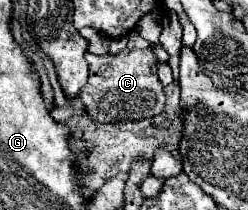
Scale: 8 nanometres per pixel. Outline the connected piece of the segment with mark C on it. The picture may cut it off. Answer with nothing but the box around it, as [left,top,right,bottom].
[80,48,164,122]

